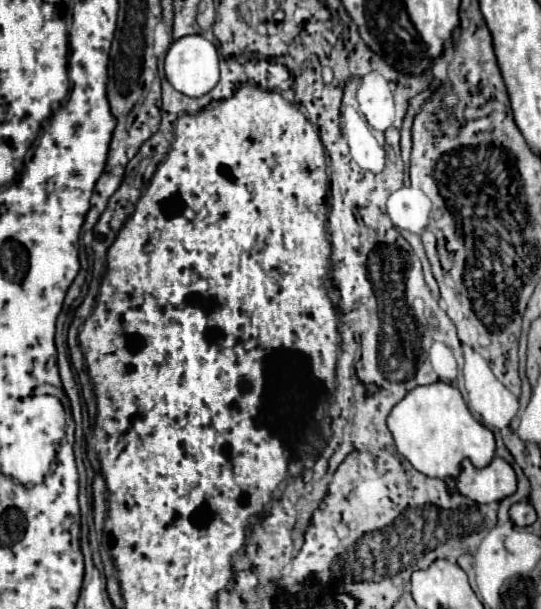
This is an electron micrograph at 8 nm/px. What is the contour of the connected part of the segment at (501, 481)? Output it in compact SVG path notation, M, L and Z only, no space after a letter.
M494 458L486 468L474 468L470 460L464 460L456 478L448 478L448 490L452 494L464 494L480 504L500 502L516 492L516 474L504 458Z

